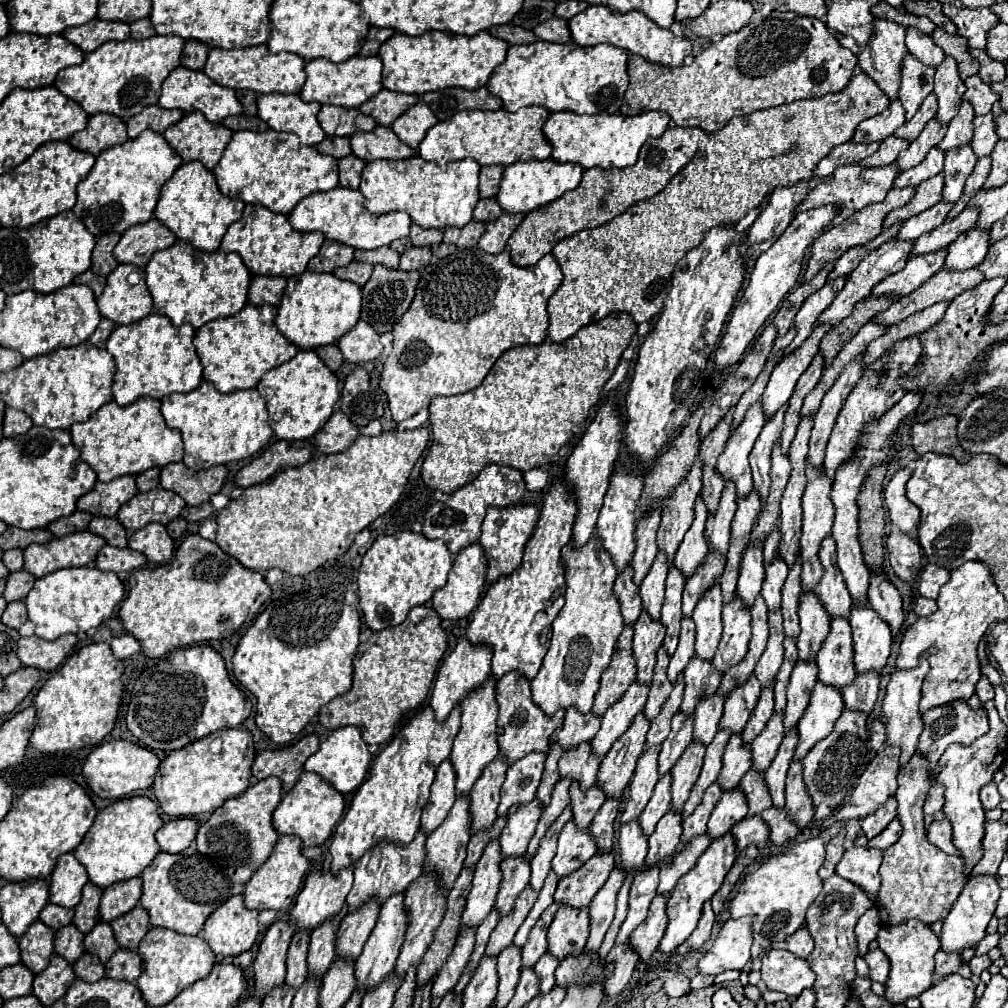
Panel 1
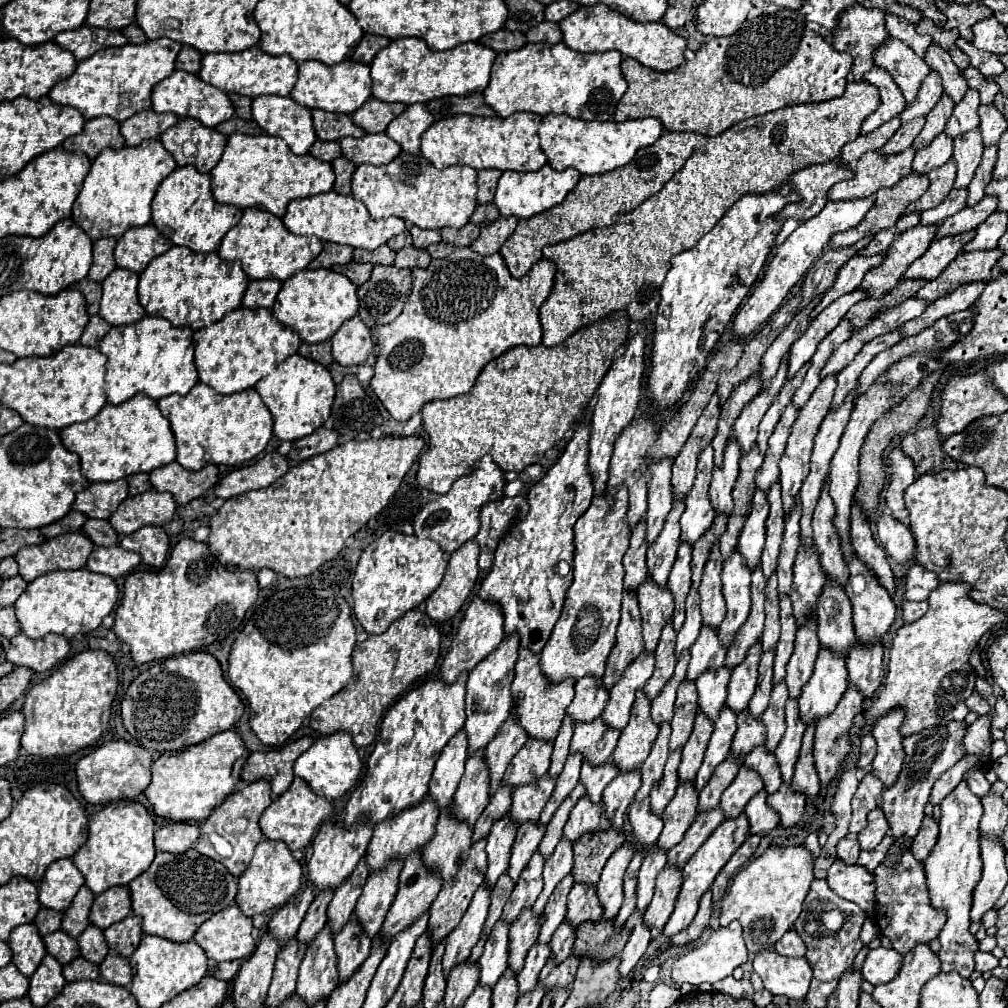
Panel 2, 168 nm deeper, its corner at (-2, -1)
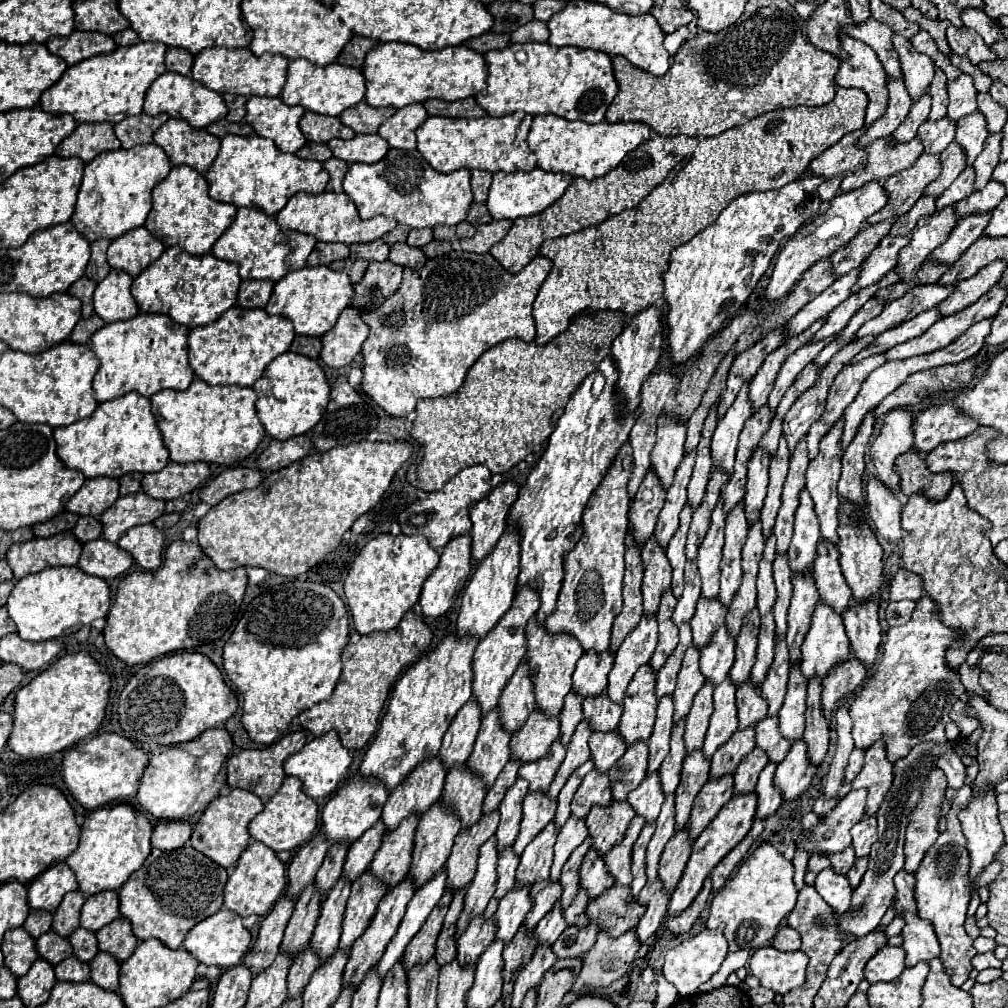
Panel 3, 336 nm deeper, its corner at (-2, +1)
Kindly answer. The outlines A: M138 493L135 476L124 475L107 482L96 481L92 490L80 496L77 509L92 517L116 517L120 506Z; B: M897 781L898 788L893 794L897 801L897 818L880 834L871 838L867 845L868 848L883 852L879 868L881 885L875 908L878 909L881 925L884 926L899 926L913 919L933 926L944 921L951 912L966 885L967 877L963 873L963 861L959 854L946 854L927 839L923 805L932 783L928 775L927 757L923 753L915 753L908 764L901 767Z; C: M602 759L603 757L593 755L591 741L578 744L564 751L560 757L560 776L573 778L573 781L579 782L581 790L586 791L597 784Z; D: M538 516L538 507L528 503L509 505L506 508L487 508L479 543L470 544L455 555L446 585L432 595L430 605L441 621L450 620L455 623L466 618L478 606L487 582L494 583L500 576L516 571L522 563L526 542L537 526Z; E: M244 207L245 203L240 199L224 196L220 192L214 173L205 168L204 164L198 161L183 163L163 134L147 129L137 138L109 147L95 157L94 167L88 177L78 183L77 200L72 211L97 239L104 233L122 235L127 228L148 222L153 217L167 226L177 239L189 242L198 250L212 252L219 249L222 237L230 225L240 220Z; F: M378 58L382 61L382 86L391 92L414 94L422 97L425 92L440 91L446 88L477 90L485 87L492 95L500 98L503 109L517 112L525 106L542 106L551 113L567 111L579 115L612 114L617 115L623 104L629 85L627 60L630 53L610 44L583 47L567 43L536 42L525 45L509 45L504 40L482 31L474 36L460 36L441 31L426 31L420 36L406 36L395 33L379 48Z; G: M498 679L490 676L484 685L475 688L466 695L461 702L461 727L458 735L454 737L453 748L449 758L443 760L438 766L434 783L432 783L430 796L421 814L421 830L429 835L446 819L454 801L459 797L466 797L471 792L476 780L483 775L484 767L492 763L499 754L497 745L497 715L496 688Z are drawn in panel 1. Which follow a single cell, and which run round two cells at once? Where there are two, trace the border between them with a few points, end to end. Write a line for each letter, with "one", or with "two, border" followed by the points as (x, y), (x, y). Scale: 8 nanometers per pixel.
A: one
B: two, border (897, 816), (901, 826), (899, 838), (883, 852)
C: one
D: two, border (479, 542), (486, 560), (485, 578), (487, 581)
E: two, border (183, 163), (161, 186), (157, 202), (153, 208), (153, 216)
F: two, border (509, 45), (505, 52), (505, 57), (490, 74), (485, 87)
G: two, border (449, 758), (448, 760), (455, 772), (454, 787), (458, 797)

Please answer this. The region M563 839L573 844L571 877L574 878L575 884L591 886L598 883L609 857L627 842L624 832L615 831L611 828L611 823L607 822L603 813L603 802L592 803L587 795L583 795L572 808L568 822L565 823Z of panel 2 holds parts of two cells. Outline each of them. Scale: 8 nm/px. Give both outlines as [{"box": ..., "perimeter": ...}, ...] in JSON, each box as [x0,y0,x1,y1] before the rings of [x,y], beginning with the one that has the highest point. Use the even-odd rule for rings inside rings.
[{"box":[563,795,611,844],"perimeter":[[[583,795],[570,812],[563,830],[563,839],[571,844],[577,844],[577,841],[585,836],[600,835],[608,828],[611,828],[611,823],[607,822],[604,816],[603,802],[592,803],[587,795]]]},{"box":[571,828,627,886],"perimeter":[[[608,828],[597,836],[585,836],[573,844],[571,877],[575,884],[595,886],[609,857],[627,842],[624,832]]]}]

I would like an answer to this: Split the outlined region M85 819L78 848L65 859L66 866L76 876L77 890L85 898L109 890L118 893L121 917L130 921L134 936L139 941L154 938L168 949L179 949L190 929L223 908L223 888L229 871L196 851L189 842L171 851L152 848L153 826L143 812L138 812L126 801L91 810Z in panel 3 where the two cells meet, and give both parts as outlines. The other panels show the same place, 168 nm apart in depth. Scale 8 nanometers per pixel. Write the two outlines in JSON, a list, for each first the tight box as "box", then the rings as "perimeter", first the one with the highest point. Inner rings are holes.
[{"box":[65,801,153,898],"perimeter":[[[126,801],[91,810],[81,826],[78,848],[65,859],[66,866],[76,876],[77,890],[85,898],[105,891],[119,891],[128,877],[142,867],[151,852],[153,826],[143,812],[138,812]]]},{"box":[117,842,228,949],"perimeter":[[[189,842],[171,851],[153,848],[142,867],[134,871],[117,891],[121,917],[130,921],[134,936],[139,941],[154,938],[168,949],[179,949],[190,929],[223,908],[223,888],[228,875],[228,870],[196,851]]]}]

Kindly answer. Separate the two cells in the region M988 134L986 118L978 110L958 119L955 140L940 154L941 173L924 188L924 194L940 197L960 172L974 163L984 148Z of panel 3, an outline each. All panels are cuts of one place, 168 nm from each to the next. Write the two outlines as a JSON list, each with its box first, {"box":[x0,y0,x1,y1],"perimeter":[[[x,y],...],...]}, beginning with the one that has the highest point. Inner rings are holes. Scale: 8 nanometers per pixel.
[{"box":[955,110,988,166],"perimeter":[[[978,110],[957,120],[955,141],[966,152],[967,166],[971,166],[983,150],[988,134],[986,118]]]},{"box":[924,141,967,198],"perimeter":[[[952,141],[940,154],[942,170],[938,178],[924,188],[924,194],[938,198],[945,189],[950,187],[960,172],[967,166],[967,155],[957,141]]]}]

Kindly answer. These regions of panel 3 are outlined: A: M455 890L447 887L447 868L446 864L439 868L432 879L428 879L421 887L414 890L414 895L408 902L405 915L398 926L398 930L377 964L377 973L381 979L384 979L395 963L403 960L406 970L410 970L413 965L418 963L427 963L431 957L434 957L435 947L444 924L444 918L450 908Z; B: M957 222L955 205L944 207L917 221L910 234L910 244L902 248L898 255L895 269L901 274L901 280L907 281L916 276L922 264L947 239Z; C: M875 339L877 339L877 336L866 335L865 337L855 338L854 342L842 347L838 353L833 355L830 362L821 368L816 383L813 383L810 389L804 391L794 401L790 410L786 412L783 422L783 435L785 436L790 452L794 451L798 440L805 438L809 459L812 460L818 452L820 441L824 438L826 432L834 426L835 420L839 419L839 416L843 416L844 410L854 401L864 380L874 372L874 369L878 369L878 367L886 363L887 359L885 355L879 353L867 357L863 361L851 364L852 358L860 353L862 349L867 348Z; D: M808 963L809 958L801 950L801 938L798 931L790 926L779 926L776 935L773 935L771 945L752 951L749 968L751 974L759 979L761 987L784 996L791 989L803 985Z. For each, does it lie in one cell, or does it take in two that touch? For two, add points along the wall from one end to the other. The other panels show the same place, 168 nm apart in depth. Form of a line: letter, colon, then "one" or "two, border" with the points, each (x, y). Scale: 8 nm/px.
A: two, border (447, 887), (417, 933), (405, 945), (401, 958)
B: one
C: two, border (850, 364), (847, 363), (829, 384), (824, 409), (809, 427), (805, 437)
D: two, border (770, 945), (781, 951), (800, 950)

